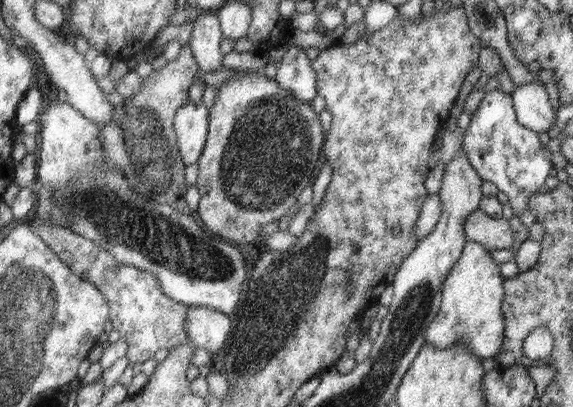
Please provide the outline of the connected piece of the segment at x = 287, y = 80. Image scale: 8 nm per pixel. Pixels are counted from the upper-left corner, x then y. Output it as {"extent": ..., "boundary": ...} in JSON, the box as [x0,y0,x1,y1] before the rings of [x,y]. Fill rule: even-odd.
{"extent":[274,45,316,103],"boundary":[[[289,45],[282,60],[277,64],[274,78],[282,88],[289,89],[298,100],[311,103],[316,96],[316,70],[306,50]]]}

